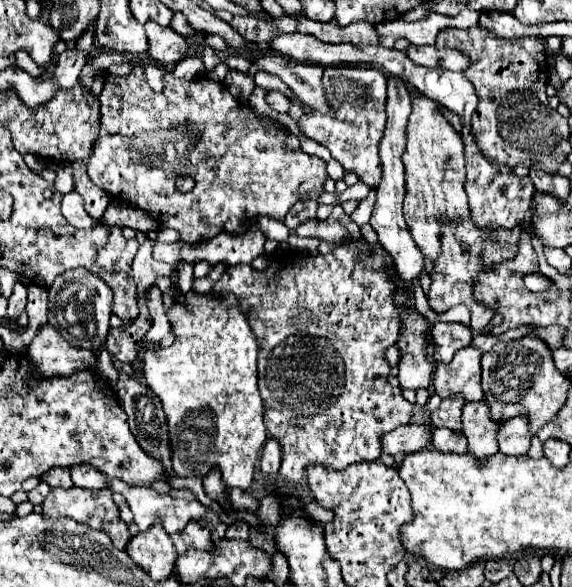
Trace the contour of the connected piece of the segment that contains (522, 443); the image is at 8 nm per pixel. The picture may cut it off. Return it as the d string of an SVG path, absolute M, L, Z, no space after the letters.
M524 415L504 421L498 431L500 451L506 455L526 455L534 433L530 433L530 421Z

